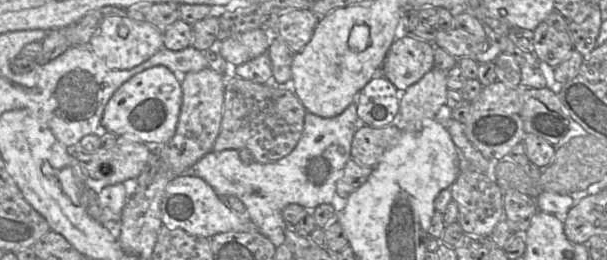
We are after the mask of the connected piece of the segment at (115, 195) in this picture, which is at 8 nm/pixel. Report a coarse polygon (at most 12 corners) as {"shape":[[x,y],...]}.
{"shape":[[127,184],[98,191],[98,219],[119,239],[121,216],[129,196]]}

